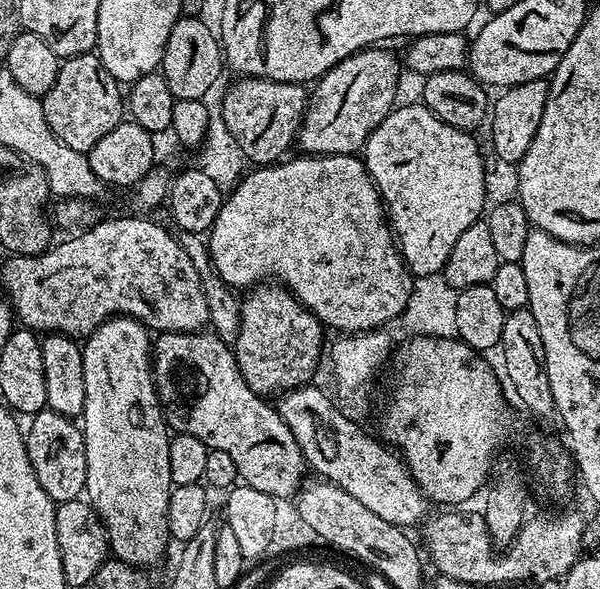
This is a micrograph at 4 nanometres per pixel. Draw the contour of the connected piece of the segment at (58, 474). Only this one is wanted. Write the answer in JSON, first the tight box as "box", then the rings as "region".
{"box":[24,408,86,504],"region":[[[49,408],[33,415],[29,422],[30,430],[28,426],[24,434],[26,451],[40,488],[48,492],[55,504],[81,499],[86,488],[86,442],[79,423]]]}

